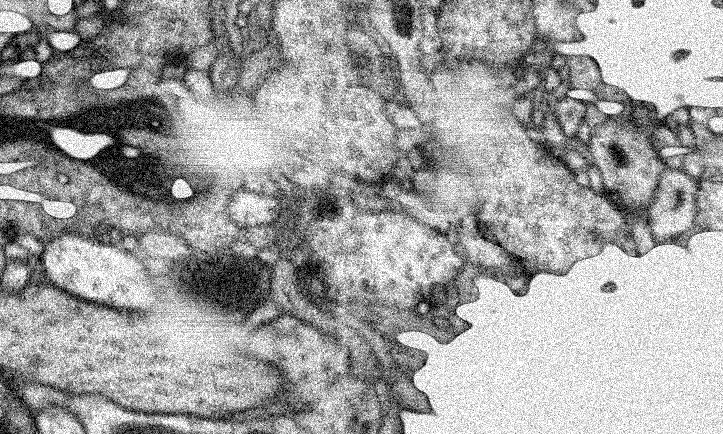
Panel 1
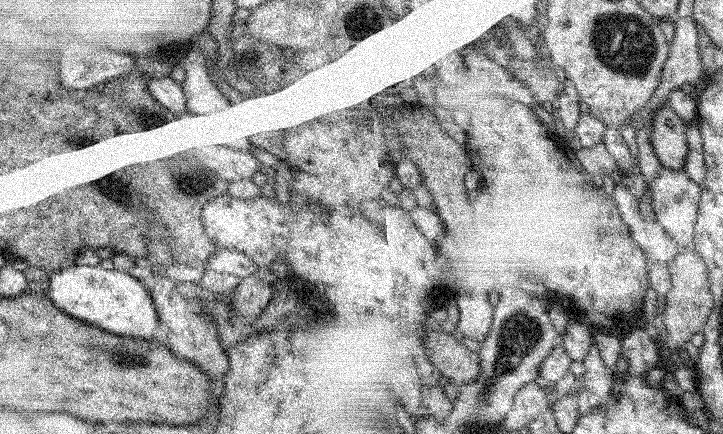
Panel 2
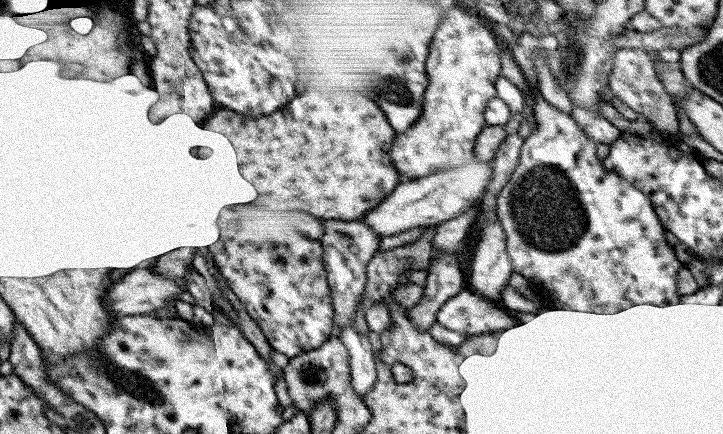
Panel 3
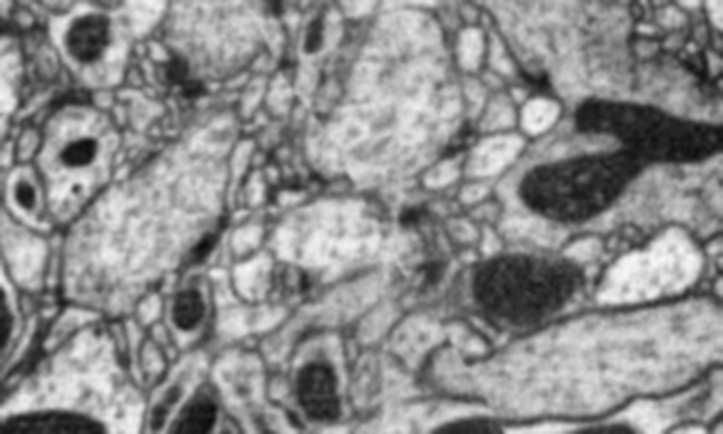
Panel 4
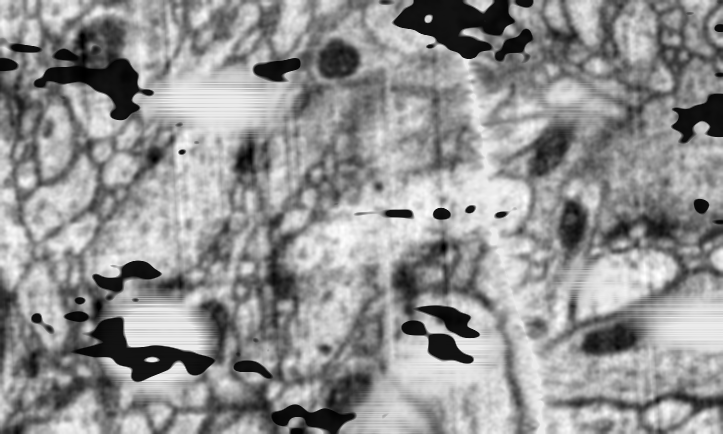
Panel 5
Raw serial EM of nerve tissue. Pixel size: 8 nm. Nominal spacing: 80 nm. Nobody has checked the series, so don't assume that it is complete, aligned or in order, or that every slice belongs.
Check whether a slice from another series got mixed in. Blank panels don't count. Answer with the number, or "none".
3

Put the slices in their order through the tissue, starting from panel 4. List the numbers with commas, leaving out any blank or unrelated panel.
4, 1, 2, 5

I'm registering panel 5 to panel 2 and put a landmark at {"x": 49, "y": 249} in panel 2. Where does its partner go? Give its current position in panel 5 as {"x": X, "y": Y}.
{"x": 683, "y": 227}

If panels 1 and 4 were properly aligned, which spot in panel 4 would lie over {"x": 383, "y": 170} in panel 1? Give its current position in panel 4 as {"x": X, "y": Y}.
{"x": 321, "y": 166}

